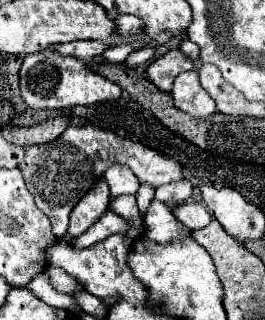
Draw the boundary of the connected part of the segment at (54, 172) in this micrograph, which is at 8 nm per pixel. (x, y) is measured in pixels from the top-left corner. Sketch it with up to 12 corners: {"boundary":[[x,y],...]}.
{"boundary":[[98,126],[26,148],[36,206],[62,238],[78,200],[114,162],[140,184],[182,180],[172,158]]}

